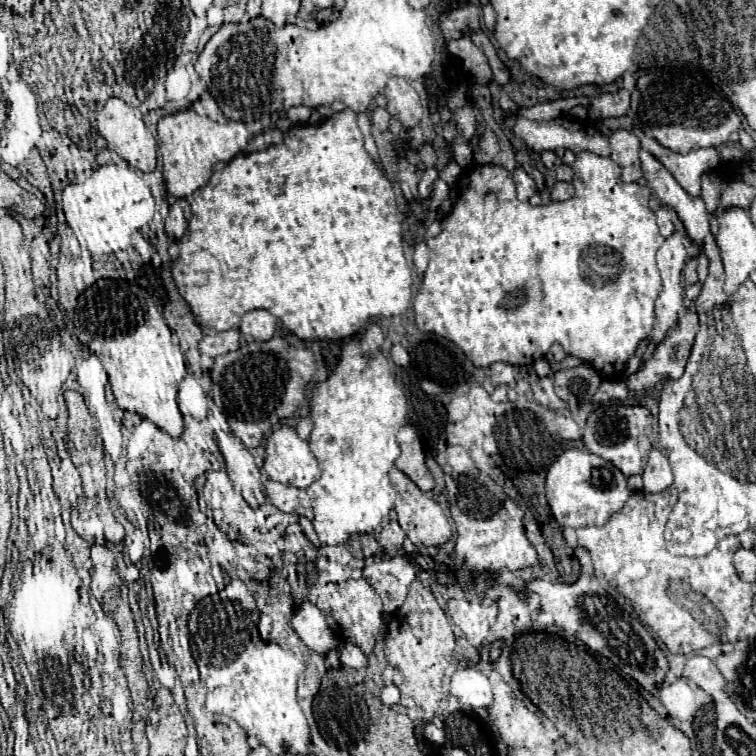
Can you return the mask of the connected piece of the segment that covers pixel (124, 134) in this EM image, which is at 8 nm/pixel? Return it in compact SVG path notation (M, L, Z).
M110 97L108 103L104 105L104 109L98 113L96 125L98 125L100 135L108 141L108 147L112 151L116 151L122 159L126 159L132 167L136 167L144 173L156 169L156 139L146 129L144 121L142 121L142 113L136 107L126 105L122 99Z

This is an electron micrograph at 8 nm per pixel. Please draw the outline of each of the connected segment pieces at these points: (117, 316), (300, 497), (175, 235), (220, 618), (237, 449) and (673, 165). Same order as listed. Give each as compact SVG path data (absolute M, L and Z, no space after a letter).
M100 279L80 295L74 311L74 327L80 343L88 345L102 361L116 405L150 419L170 437L180 437L184 421L176 395L180 381L186 377L186 359L178 339L146 291L128 281Z
M268 481L266 483L266 499L268 499L268 503L272 503L274 507L278 507L284 513L296 513L300 517L312 519L310 497L304 489Z
M178 199L172 207L170 207L170 215L166 219L166 233L172 239L180 239L188 227L188 219L190 219L190 205L186 199Z
M240 579L216 595L204 597L192 611L188 627L196 645L200 677L208 687L206 709L232 717L274 755L308 755L310 727L296 701L296 679L302 671L302 661L292 651L262 641L258 619L256 601Z
M218 431L216 439L224 455L228 477L234 483L234 489L244 497L250 507L260 507L264 503L264 481L254 463L254 457L246 449L246 445L234 435Z
M634 129L634 133L638 135L642 149L652 153L692 197L700 195L702 173L710 171L710 159L720 159L716 149L698 149L698 151L690 151L688 155L682 155L662 147L656 139L646 137L640 129Z

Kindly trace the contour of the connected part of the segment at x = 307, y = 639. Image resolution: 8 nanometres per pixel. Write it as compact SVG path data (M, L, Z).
M312 603L300 605L300 609L292 617L292 625L300 635L300 639L320 655L326 655L328 651L338 647L338 639L334 631L326 625L324 615Z

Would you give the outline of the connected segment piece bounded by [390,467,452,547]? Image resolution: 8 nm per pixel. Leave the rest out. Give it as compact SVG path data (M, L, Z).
M392 467L390 469L390 481L394 485L394 489L398 491L398 499L396 499L396 513L398 513L398 523L404 529L406 537L418 547L438 547L444 545L450 535L452 535L452 527L444 515L444 511L440 509L440 505L436 501L432 501L424 491L420 491L416 487L416 483L412 483L400 469Z

